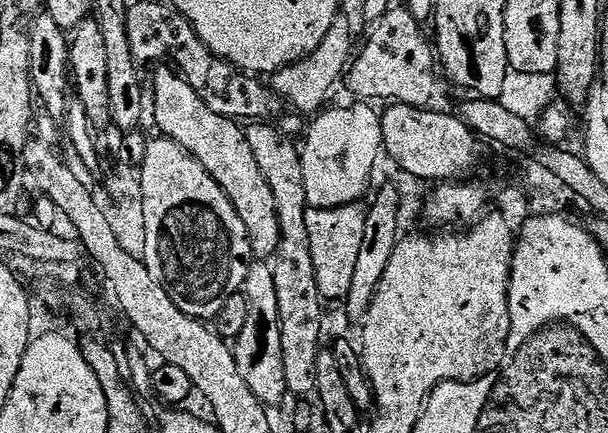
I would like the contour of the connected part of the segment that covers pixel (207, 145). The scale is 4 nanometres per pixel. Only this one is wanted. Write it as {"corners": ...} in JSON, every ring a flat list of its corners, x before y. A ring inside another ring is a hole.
{"corners":[[166,64,159,66,162,67,154,74,154,122,162,129,159,131,180,144,180,148,188,151,193,158,200,160,208,176,220,184,236,208,240,220,244,220,244,228,248,228,255,259,273,259,282,243,276,196,268,186,264,172,260,172,256,156,252,156,245,129,235,119,220,116,220,112,212,112,212,108,208,108,208,104,196,96,196,88,192,88,192,84,188,84,188,80,177,69]]}

